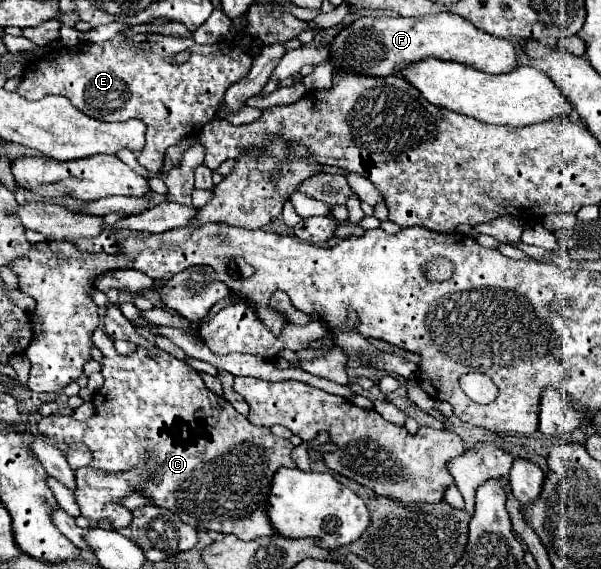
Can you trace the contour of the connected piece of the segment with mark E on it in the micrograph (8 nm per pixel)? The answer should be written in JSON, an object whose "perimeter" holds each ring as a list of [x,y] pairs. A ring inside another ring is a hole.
{"perimeter":[[[116,34],[112,40],[102,44],[82,42],[72,48],[62,48],[58,52],[50,52],[38,60],[34,60],[30,66],[26,66],[24,76],[16,92],[24,96],[26,100],[40,100],[46,94],[62,94],[76,106],[80,112],[84,112],[90,118],[96,120],[108,120],[108,122],[124,122],[130,118],[140,118],[146,122],[146,146],[142,152],[136,154],[138,162],[156,174],[162,168],[164,152],[168,146],[178,144],[186,136],[196,136],[206,122],[214,118],[214,112],[218,110],[224,92],[236,82],[248,76],[252,68],[252,56],[248,56],[236,42],[218,42],[212,46],[200,46],[194,44],[190,38],[172,38],[162,34],[136,34],[136,36],[124,36]],[[190,50],[190,58],[184,64],[172,62],[172,58],[182,52]]]}

